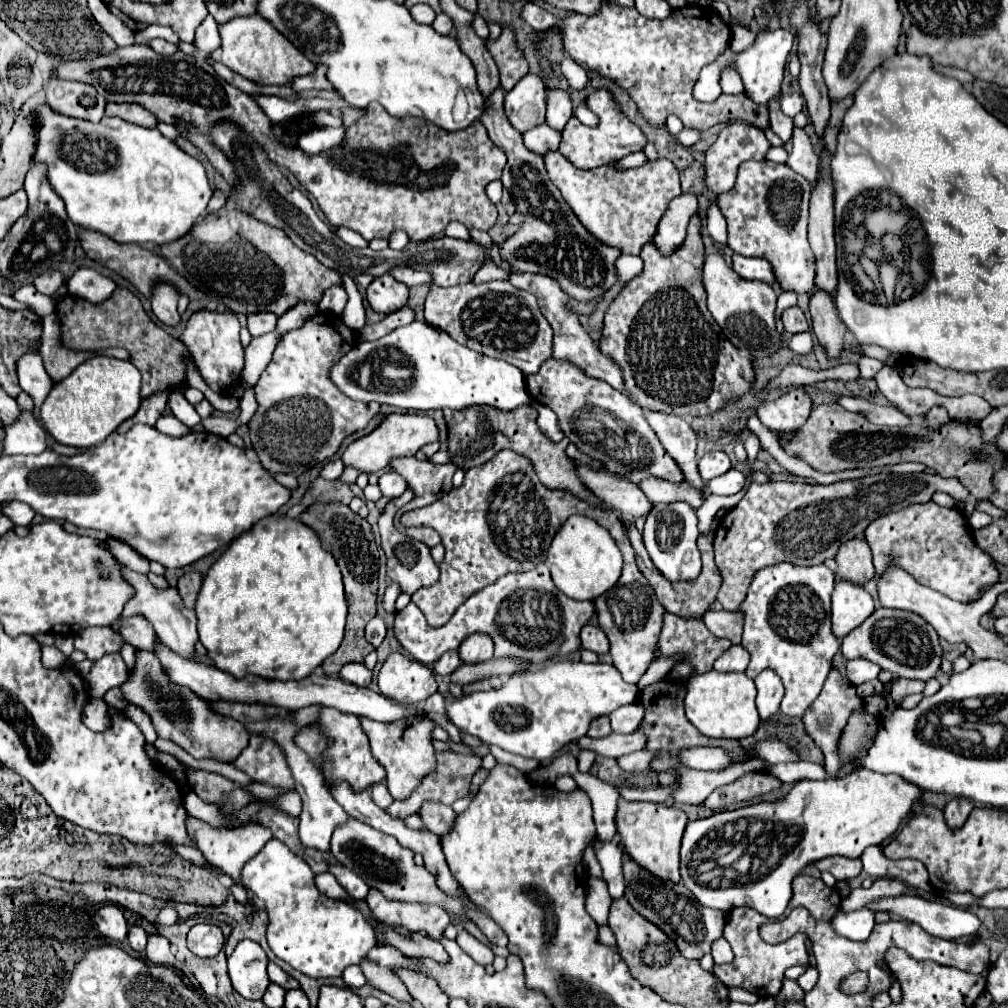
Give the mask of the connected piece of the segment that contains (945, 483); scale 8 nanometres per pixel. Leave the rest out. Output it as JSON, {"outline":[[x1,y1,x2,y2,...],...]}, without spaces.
{"outline":[[880,472,856,480,840,480,834,484,806,482,752,482,738,506,726,512,716,528,714,552,716,566,722,574,718,600,724,610,734,612,746,598,750,580,760,568,790,562,798,566,822,564,834,558,840,544,862,534,866,526,882,514,898,512,910,504,926,504,936,492,946,492,956,500,966,500,970,492,958,480,942,478,936,472,892,474]]}

